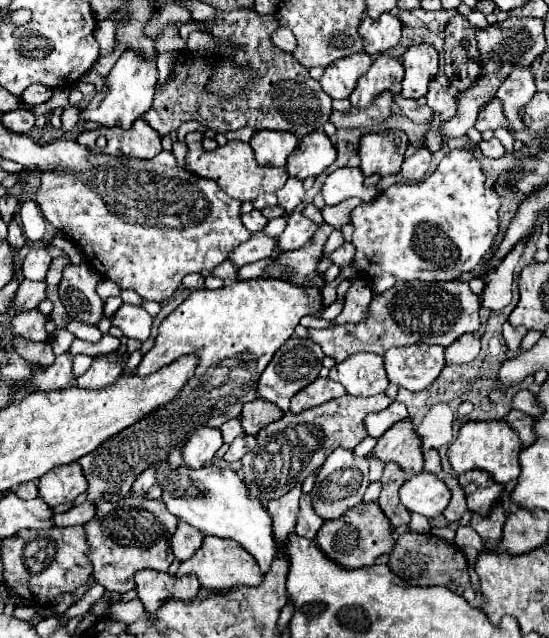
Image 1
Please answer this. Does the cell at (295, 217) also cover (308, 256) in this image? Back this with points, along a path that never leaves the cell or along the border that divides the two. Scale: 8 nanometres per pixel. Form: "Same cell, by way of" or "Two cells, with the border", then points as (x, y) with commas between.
Two cells, with the border (278, 252), (294, 251), (298, 250), (298, 248), (304, 247), (315, 236), (315, 233), (318, 231), (320, 224)

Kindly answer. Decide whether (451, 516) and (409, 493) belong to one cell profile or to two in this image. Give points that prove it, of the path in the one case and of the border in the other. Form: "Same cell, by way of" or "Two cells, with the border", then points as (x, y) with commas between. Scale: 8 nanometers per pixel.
Two cells, with the border (442, 476), (444, 482), (446, 483), (446, 486), (450, 489), (452, 495), (450, 503), (448, 504), (448, 507), (444, 510), (443, 514)

